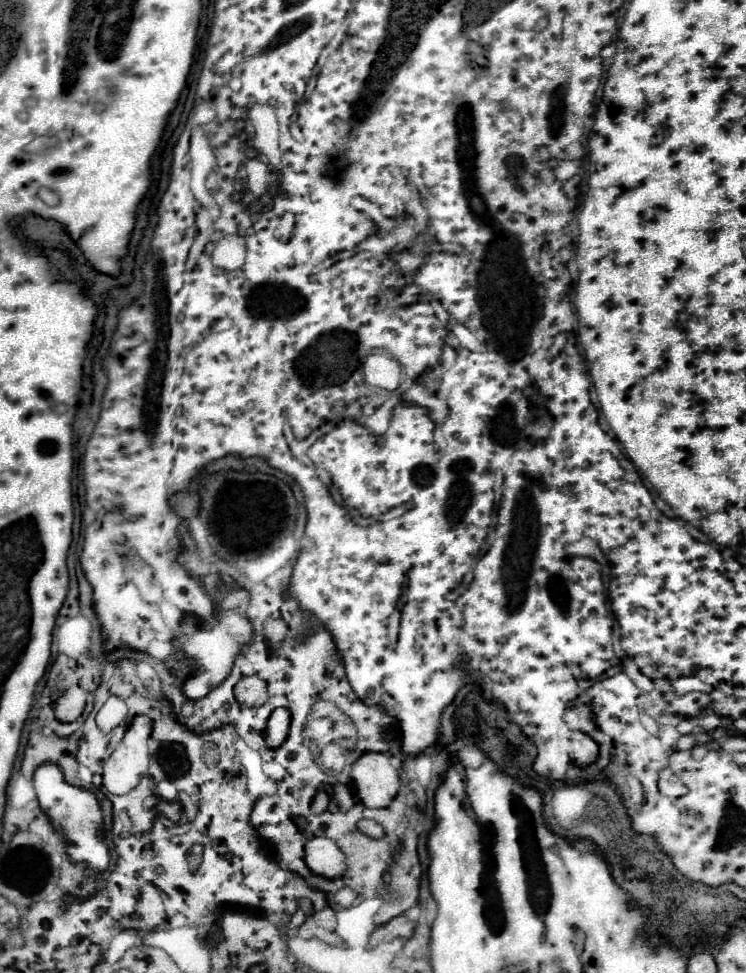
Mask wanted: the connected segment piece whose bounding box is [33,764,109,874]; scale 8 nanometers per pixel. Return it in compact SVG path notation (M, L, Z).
M45 764L39 766L35 770L35 792L39 798L39 804L43 808L43 812L51 818L51 822L63 830L63 836L67 838L67 854L77 860L77 862L85 862L87 866L91 866L93 874L103 872L109 866L109 848L103 844L99 832L101 832L101 824L103 824L103 814L101 814L101 806L99 800L95 798L95 794L77 788L77 786L69 786L63 780L61 770L57 770L57 766L53 764Z

